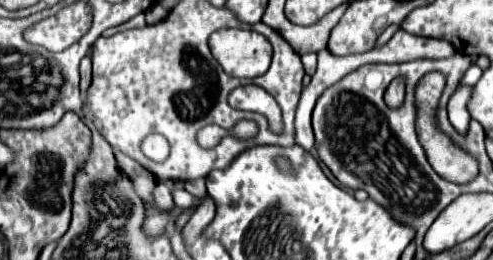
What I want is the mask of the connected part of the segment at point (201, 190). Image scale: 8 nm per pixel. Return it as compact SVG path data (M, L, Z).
M199 178L185 182L185 189L196 198L204 198L207 195L206 179Z

